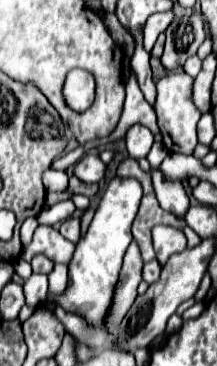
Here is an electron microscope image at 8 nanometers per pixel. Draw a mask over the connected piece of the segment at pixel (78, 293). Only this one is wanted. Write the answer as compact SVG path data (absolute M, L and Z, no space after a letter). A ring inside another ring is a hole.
M112 178L102 200L96 208L96 214L88 226L84 238L76 244L74 258L68 266L68 290L62 296L50 296L64 310L80 314L90 324L100 326L114 294L114 284L118 280L118 272L122 268L122 258L134 240L130 234L132 220L138 212L142 198L142 186L136 178Z

